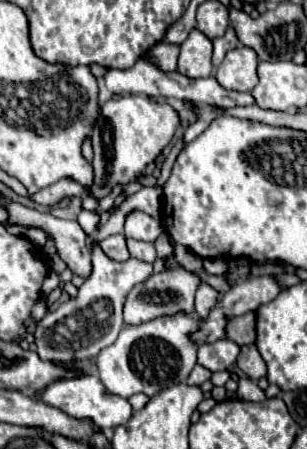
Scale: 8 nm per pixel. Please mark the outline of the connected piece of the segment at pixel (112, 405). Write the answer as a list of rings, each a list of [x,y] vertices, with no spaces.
[[[92,374],[74,378],[74,380],[58,380],[58,382],[50,384],[38,398],[42,402],[48,402],[48,406],[56,406],[58,410],[68,414],[70,418],[88,418],[88,420],[92,420],[92,424],[96,428],[104,430],[104,432],[114,430],[116,426],[122,426],[132,416],[130,402],[126,398],[120,398],[118,394],[112,394],[112,392],[104,390],[104,384],[100,382],[100,378],[96,378]]]

